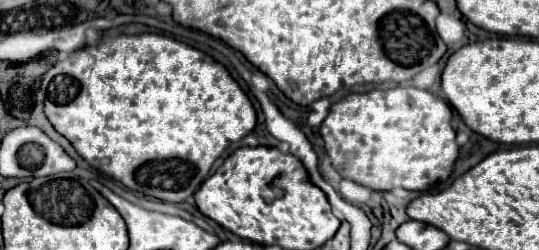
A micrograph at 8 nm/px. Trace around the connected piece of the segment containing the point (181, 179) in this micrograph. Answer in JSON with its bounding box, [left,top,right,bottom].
[41,35,257,203]

